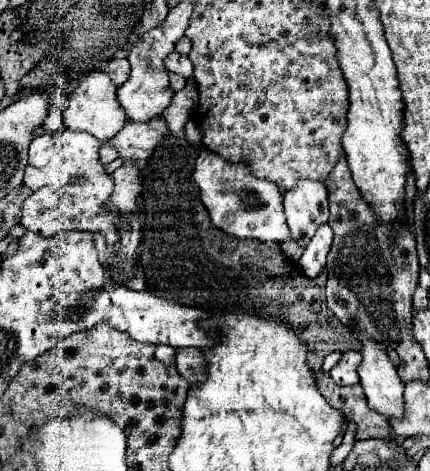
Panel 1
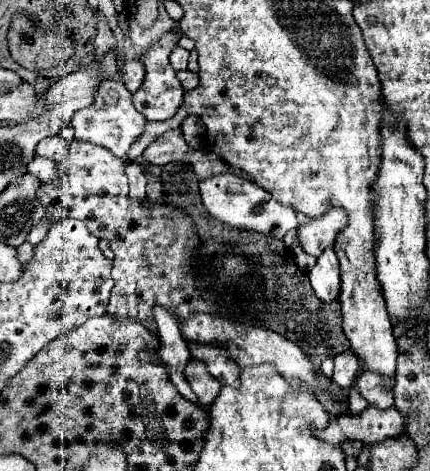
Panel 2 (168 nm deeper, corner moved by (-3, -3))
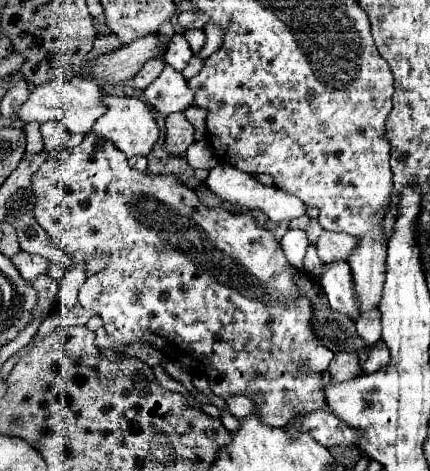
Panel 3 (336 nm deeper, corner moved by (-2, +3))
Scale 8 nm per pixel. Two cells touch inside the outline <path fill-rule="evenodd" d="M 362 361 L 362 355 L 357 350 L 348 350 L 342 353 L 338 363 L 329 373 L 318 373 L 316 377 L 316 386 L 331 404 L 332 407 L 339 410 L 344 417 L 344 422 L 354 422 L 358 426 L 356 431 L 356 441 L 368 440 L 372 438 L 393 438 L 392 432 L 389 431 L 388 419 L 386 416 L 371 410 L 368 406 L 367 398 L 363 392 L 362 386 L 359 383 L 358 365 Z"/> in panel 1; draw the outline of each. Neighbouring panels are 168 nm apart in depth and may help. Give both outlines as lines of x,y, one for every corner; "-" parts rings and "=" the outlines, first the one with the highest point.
348,350
342,353
338,363
330,370
329,376
338,386
351,386
359,383
358,365
362,355
357,350
=
318,373
316,386
331,404
339,410
344,417
344,422
354,422
358,426
356,441
372,438
393,438
389,431
386,416
371,410
360,383
351,386
338,386
329,376
329,373

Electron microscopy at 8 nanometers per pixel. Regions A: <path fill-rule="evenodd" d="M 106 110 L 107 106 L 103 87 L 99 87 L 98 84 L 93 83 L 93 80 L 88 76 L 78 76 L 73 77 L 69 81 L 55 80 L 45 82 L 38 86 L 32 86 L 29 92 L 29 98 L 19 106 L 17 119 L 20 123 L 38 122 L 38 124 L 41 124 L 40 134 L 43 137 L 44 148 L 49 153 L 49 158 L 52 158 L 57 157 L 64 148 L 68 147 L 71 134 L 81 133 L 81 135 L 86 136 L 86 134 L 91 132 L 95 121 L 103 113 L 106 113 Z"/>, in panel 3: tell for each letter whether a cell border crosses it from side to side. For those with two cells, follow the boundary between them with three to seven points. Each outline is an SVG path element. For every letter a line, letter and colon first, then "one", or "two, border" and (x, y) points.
A: two, border (41, 124), (46, 120), (59, 119), (69, 130), (70, 134)

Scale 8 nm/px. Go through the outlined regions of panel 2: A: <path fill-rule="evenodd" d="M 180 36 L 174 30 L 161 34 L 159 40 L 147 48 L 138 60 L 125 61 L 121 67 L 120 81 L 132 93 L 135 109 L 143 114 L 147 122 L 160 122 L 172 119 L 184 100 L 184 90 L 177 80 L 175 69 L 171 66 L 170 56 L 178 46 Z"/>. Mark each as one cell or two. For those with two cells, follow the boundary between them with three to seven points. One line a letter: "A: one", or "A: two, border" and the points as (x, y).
A: two, border (138, 60), (144, 69), (144, 75), (138, 89), (132, 93)

